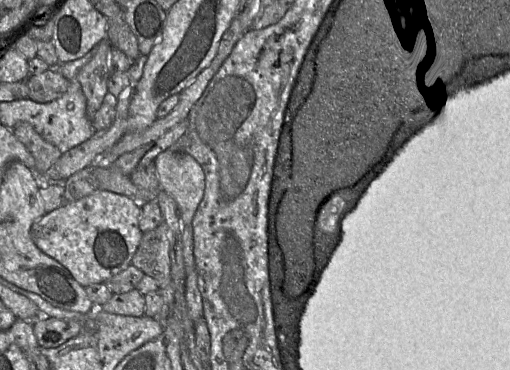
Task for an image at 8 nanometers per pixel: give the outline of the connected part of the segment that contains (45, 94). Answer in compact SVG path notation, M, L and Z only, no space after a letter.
M51 68L40 74L30 75L25 82L29 88L28 98L38 103L47 103L60 98L69 87L69 81Z

